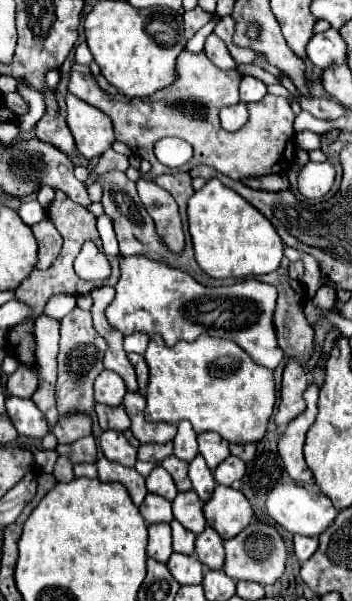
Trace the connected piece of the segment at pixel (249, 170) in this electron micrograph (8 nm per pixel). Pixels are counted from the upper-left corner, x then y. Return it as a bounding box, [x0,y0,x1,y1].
[69,50,295,180]

